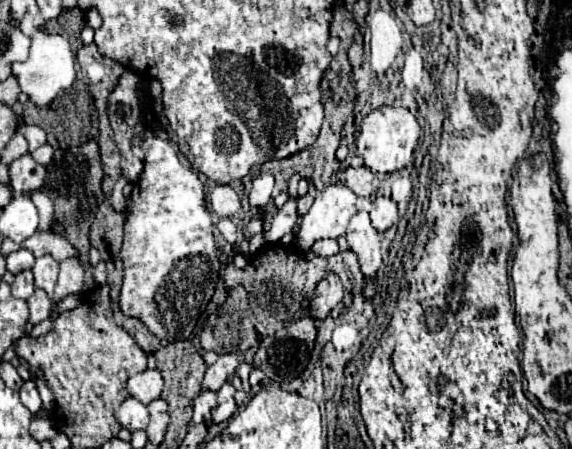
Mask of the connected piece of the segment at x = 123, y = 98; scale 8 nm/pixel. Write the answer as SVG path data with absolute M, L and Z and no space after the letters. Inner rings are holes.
M126 69L114 87L114 91L108 97L108 117L110 125L114 129L114 139L118 145L118 151L122 155L122 169L124 175L128 177L130 183L138 179L142 173L142 165L132 165L134 155L130 151L130 141L134 135L134 127L140 119L140 105L138 105L138 95L136 95L136 85L140 77Z

